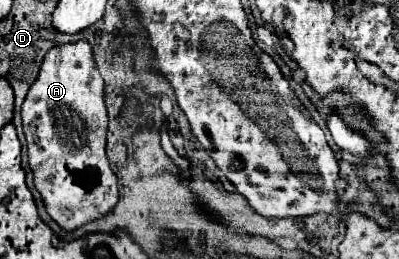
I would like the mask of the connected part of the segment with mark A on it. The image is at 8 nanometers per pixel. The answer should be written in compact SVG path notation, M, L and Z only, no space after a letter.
M81 39L77 43L67 43L59 47L51 47L47 51L43 65L35 83L29 87L23 109L23 133L27 139L29 167L35 177L35 187L43 197L47 213L59 223L63 229L71 231L87 221L95 221L97 217L109 213L117 199L117 179L109 169L109 161L105 155L105 137L107 137L107 105L105 105L105 89L103 77L93 59L93 47Z

